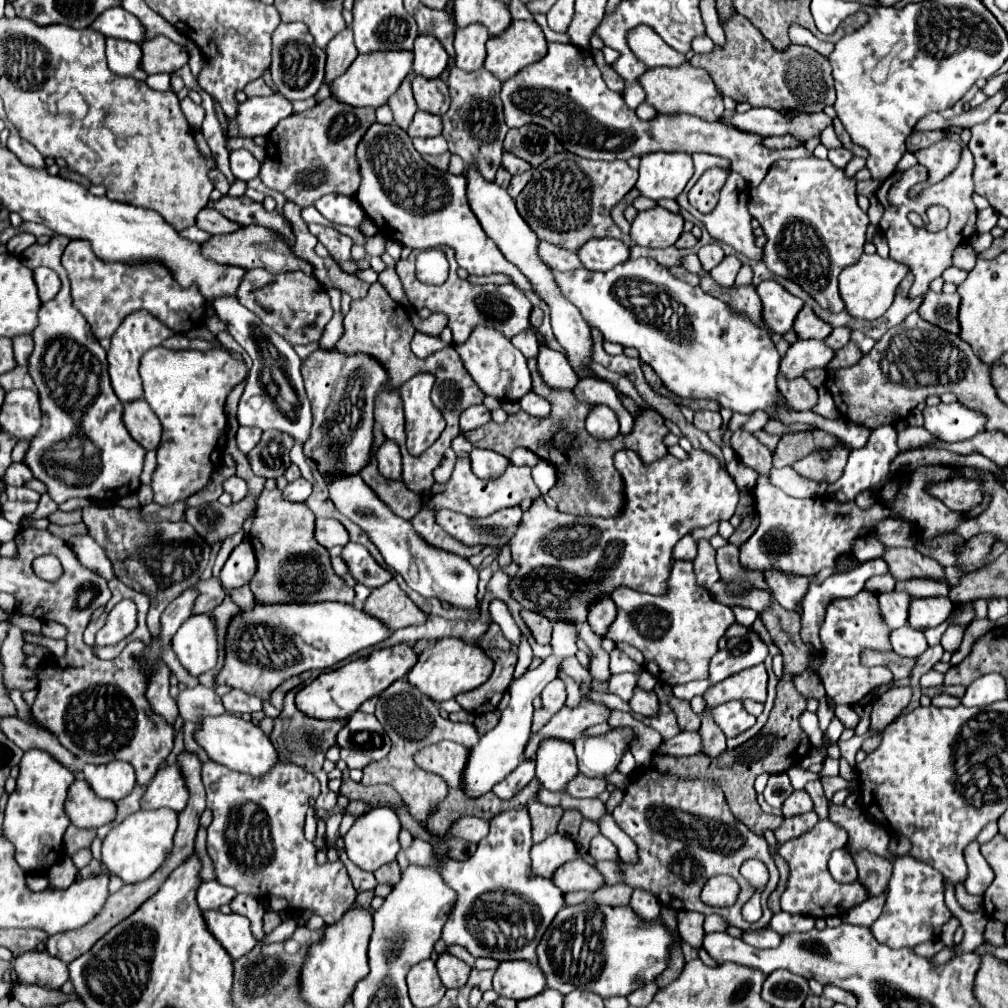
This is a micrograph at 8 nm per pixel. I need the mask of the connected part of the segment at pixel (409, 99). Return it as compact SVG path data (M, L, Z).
M410 74L408 78L404 78L404 82L400 84L400 88L388 100L388 106L392 108L392 114L394 114L394 122L402 130L408 130L408 126L410 126L416 110L418 110L418 106L414 102L414 96L412 96L412 88L410 88L412 76L414 74Z

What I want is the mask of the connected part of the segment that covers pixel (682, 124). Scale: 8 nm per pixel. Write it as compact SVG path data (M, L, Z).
M550 42L548 44L548 54L540 60L534 62L532 66L526 66L522 72L518 72L512 80L502 82L502 102L504 102L504 116L508 128L520 128L524 124L538 124L548 128L568 152L574 152L576 156L590 158L590 160L628 160L632 156L644 156L650 152L708 152L708 154L718 154L726 156L732 160L732 170L740 172L750 186L758 186L770 164L780 160L780 158L808 158L810 152L800 146L800 148L786 148L782 152L768 152L768 148L760 148L760 136L752 136L746 132L736 132L736 128L728 128L720 122L706 122L700 120L692 114L656 114L652 120L640 120L634 110L630 110L622 94L616 94L608 90L604 80L600 78L600 70L596 62L592 60L592 52L572 46L572 44L558 44Z

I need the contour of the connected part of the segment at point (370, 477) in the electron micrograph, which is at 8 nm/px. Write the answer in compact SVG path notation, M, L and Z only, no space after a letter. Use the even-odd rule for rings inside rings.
M372 456L372 464L368 464L368 468L364 468L362 476L366 476L366 484L368 484L398 516L404 516L406 520L410 520L410 518L420 510L420 496L416 496L414 492L408 492L408 488L404 488L402 482L382 480L382 476L378 474L378 464L376 464L376 458L374 458L374 456Z

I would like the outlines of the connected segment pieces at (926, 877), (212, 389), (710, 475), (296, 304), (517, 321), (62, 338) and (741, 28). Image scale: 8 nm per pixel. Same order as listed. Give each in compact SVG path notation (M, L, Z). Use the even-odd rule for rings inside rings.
M900 856L894 860L894 872L888 882L888 900L884 910L870 930L880 944L890 948L912 948L914 944L938 936L950 916L952 914L944 904L942 874L912 856Z
M156 346L142 356L140 376L144 384L144 400L160 418L164 434L158 448L158 470L152 476L154 502L174 504L202 490L212 470L220 464L212 454L226 446L226 414L224 402L230 390L248 374L244 362L232 358L224 348L206 352L166 350Z
M618 450L618 452L614 454L614 466L616 466L616 470L620 472L622 482L624 482L624 506L622 506L622 512L620 512L618 516L614 516L614 518L580 518L580 516L572 516L572 514L562 514L562 512L558 512L558 510L548 508L548 504L544 502L542 496L536 498L536 500L532 502L532 506L524 512L524 516L522 516L522 520L520 520L520 524L518 524L518 528L516 528L516 532L514 532L514 534L510 536L510 540L508 540L510 554L512 554L512 562L518 564L518 572L516 572L516 576L510 578L508 588L510 588L512 598L514 598L524 610L532 610L532 612L536 612L536 614L542 614L542 616L546 616L546 618L552 620L552 622L558 622L558 620L560 620L560 622L572 622L572 624L578 626L578 624L586 622L588 608L590 608L596 600L600 600L600 598L604 598L604 596L610 596L616 588L622 588L622 586L624 586L624 588L632 588L632 590L636 590L636 592L646 592L646 594L654 594L654 596L666 594L666 592L668 592L668 578L670 578L670 570L672 570L672 562L674 562L674 560L672 560L672 548L676 546L676 542L678 542L680 538L684 538L686 534L690 534L692 530L696 530L696 528L710 526L712 522L718 522L718 520L730 520L732 514L734 514L734 510L736 510L736 504L738 504L738 488L736 488L734 480L732 480L730 474L718 464L718 460L716 460L712 454L704 452L704 450L690 450L686 460L678 460L678 458L674 458L672 454L666 454L664 458L652 462L652 464L648 464L648 466L642 464L642 460L640 460L632 450Z
M262 268L246 270L236 290L236 298L242 306L252 310L266 326L278 332L292 346L320 342L324 326L330 322L334 314L324 286L320 286L320 282L314 276L308 276L300 270L284 274L270 274Z
M440 246L440 248L444 250L444 254L446 254L450 265L448 279L442 286L430 286L430 284L424 284L424 282L420 282L416 278L416 274L414 274L414 260L420 254L416 250L412 250L406 260L398 260L396 262L396 272L398 272L398 276L400 276L402 284L404 284L404 290L408 294L410 304L416 310L420 310L422 306L426 306L432 312L442 312L442 314L448 316L448 320L450 320L448 326L452 328L454 344L462 344L464 340L468 340L468 336L470 336L470 332L472 332L472 328L476 324L484 324L484 326L496 328L496 330L504 332L504 336L508 336L508 338L512 338L514 334L522 332L526 328L532 328L530 322L528 322L532 304L522 294L522 290L518 290L514 284L474 286L468 280L462 280L457 274L458 264L455 260L454 250L450 246Z
M56 236L48 244L32 244L32 248L28 248L28 252L20 254L22 264L26 264L28 268L48 266L62 280L60 294L54 300L42 304L42 308L38 312L38 326L32 332L34 350L28 358L28 372L30 372L32 380L38 388L38 394L40 394L42 426L40 426L38 434L30 440L28 452L24 456L24 464L28 464L32 476L36 480L44 482L50 498L56 504L62 504L68 498L78 498L78 496L92 498L92 500L118 500L120 496L132 494L140 488L140 474L144 468L146 452L140 448L140 444L136 444L136 440L130 436L130 432L124 426L124 420L122 420L124 406L120 404L118 396L114 394L114 390L110 386L106 350L98 344L96 336L92 336L92 330L90 330L86 318L80 312L76 312L76 308L72 304L70 280L60 262L62 252L69 242L70 239L67 237ZM46 450L50 452L48 458L44 458ZM42 460L44 462L48 460L50 468L58 468L58 470L44 468Z
M740 14L726 22L724 34L724 48L714 48L714 52L710 54L694 54L690 62L698 68L708 70L714 84L732 100L748 102L754 108L798 108L804 112L822 112L824 106L834 104L836 90L832 80L832 68L828 58L820 56L816 50L792 44L792 48L776 52L750 24L750 20Z

